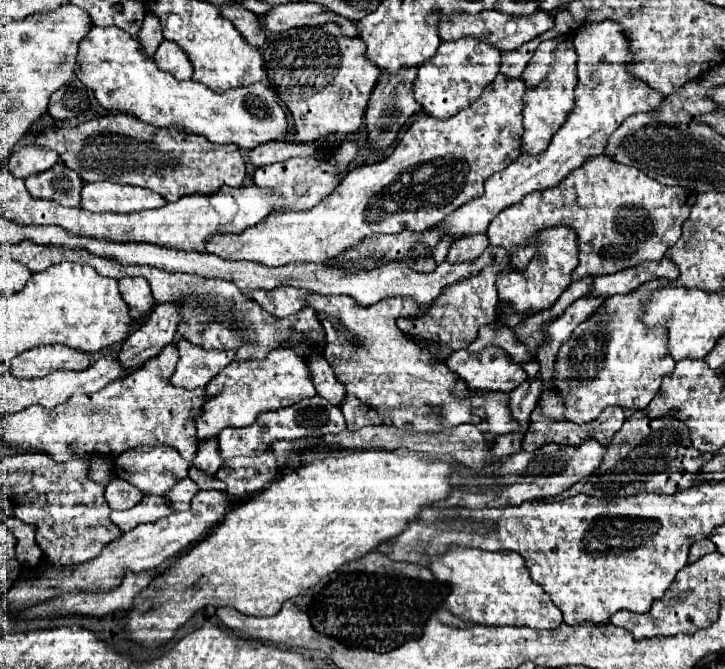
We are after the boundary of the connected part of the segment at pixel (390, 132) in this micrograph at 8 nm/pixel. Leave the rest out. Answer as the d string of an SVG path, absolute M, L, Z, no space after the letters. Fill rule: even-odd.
M413 69L413 71L401 71L401 75L393 75L393 79L379 79L371 93L371 99L369 99L369 105L365 111L365 123L367 123L367 131L369 131L369 147L377 157L381 157L381 151L385 151L387 147L393 145L399 129L407 123L407 119L413 113L421 111L421 105L415 101L413 91L411 91L415 75L417 75L417 71Z

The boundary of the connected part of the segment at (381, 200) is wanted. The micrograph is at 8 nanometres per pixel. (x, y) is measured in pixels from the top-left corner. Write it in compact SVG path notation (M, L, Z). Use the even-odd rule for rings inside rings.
M503 73L485 87L479 99L461 109L457 115L449 119L437 119L431 115L421 115L417 121L409 125L405 135L395 145L393 153L373 165L361 165L351 169L337 189L323 199L313 211L291 211L285 215L267 217L257 227L245 229L241 235L213 235L209 239L209 251L223 259L249 259L257 263L265 263L271 267L287 265L287 263L303 263L313 261L321 263L325 255L341 255L343 251L357 247L363 239L371 235L397 235L401 231L425 231L425 227L433 227L445 215L467 203L469 199L481 195L483 183L497 171L505 169L511 161L515 161L521 153L521 111L523 111L525 83L523 79L507 79Z

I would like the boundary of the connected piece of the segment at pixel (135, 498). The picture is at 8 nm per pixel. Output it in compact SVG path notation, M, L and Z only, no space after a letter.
M113 477L111 483L105 487L105 499L109 507L115 511L125 511L133 507L135 503L141 501L141 497L143 497L141 491L137 491L137 487L133 487L121 477Z

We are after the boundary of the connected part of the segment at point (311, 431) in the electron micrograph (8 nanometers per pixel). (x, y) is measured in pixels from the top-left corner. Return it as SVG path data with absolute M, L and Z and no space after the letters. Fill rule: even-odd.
M315 395L309 399L303 399L291 407L277 409L277 411L267 411L257 417L257 423L253 427L245 427L245 431L221 431L219 435L219 453L221 459L231 459L237 455L247 455L255 457L261 455L271 441L285 439L285 441L295 441L303 437L325 437L325 435L337 435L345 429L345 419L343 413L337 405L331 405L327 399Z

